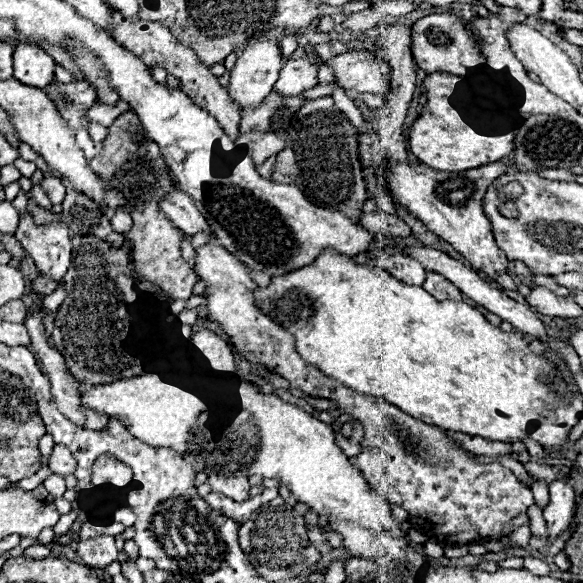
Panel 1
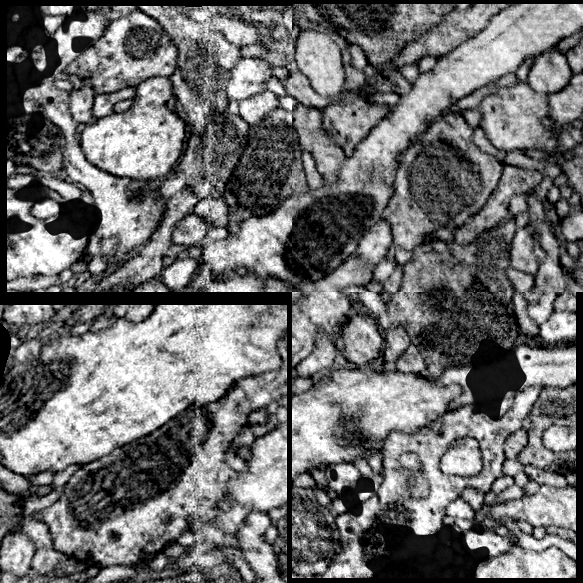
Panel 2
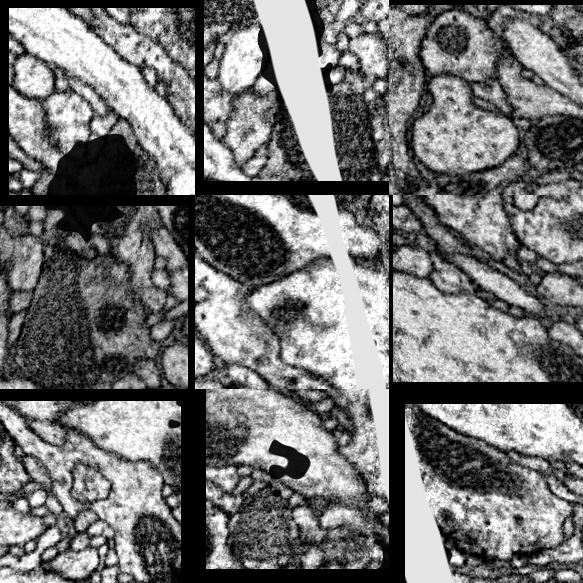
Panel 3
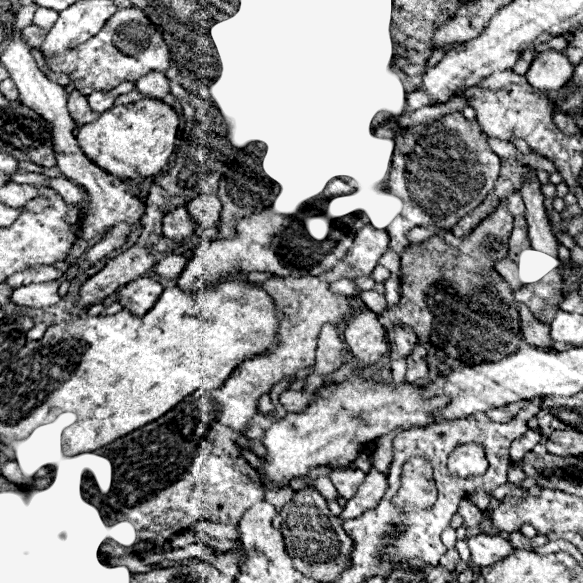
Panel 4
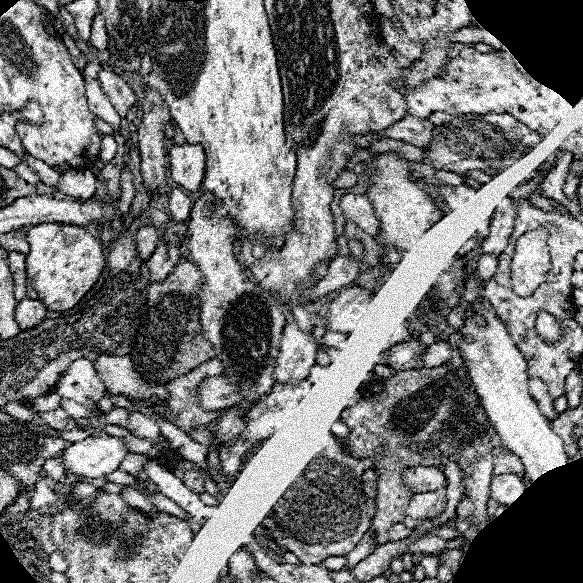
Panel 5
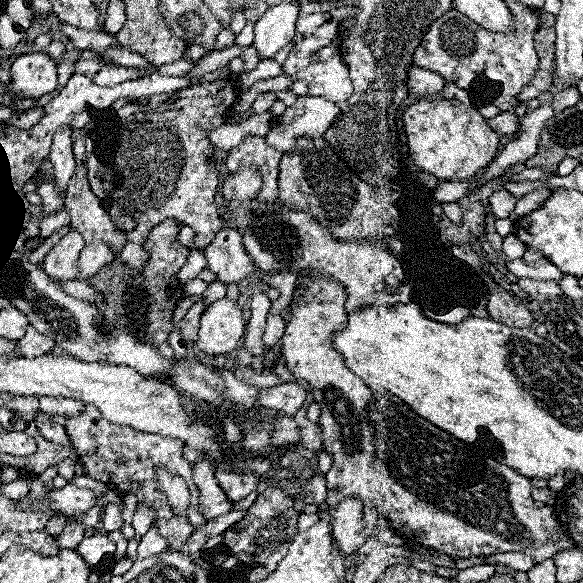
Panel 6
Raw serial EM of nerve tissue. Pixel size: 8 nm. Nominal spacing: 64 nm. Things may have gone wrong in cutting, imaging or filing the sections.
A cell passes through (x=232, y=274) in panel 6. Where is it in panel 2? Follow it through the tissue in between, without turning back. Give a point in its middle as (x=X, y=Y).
(x=372, y=248)

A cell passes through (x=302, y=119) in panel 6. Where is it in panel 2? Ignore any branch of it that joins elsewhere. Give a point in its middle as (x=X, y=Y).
(x=254, y=111)

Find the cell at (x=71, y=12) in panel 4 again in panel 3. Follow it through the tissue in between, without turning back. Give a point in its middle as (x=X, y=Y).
(x=532, y=49)

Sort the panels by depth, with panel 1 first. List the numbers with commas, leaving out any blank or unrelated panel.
1, 3, 2, 4, 5, 6

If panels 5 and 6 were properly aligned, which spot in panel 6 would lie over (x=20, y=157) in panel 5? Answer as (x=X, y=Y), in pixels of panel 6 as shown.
(x=561, y=176)

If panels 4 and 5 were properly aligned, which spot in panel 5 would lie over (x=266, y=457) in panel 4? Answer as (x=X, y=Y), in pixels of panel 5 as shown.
(x=378, y=147)

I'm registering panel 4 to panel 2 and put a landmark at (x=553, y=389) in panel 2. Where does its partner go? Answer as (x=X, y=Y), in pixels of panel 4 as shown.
(x=560, y=394)

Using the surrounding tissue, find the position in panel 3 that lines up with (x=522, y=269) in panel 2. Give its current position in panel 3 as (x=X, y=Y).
(x=28, y=283)

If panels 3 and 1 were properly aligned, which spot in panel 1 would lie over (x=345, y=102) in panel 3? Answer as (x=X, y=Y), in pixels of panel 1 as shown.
(x=322, y=120)

